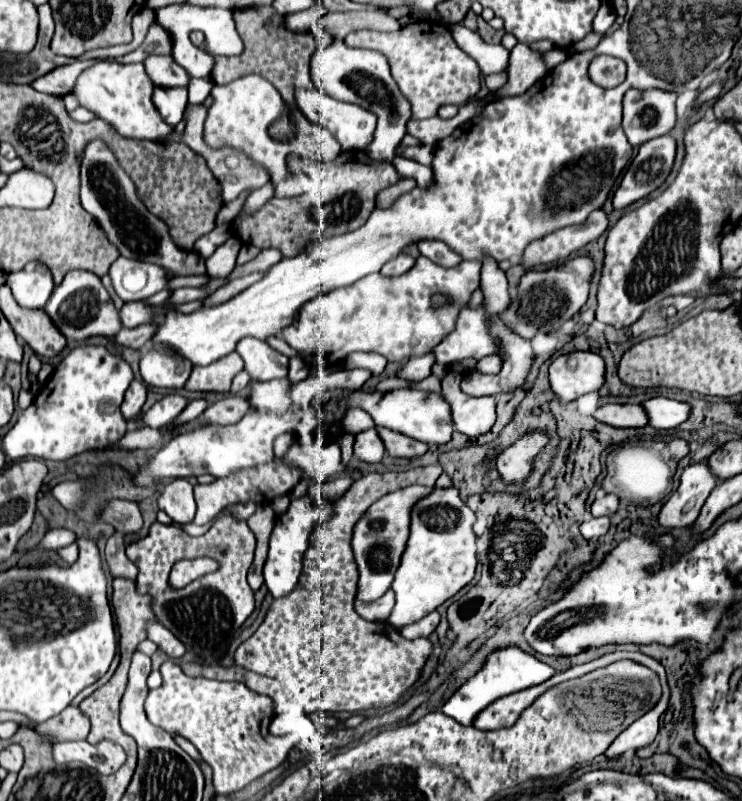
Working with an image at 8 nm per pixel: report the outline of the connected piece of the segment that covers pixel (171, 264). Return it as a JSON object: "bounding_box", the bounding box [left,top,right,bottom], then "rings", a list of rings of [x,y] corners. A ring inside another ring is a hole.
{"bounding_box":[80,140,206,276],"rings":[[[92,140],[86,144],[84,158],[80,162],[80,202],[82,208],[102,228],[106,238],[118,248],[120,256],[164,266],[176,276],[206,274],[206,266],[200,254],[194,250],[182,250],[174,244],[168,226],[144,206],[136,194],[132,178],[124,172],[114,152],[102,140]]]}

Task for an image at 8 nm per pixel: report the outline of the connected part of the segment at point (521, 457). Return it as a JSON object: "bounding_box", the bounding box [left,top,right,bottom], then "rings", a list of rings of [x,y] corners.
{"bounding_box":[496,430,550,486],"rings":[[[530,430],[512,446],[502,450],[496,460],[496,472],[500,474],[502,482],[506,486],[524,484],[524,480],[534,470],[536,456],[544,450],[548,442],[550,442],[550,436],[546,432]]]}

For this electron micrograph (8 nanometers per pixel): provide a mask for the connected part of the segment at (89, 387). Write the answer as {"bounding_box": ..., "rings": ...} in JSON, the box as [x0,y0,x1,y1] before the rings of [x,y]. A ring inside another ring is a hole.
{"bounding_box":[2,346,134,462],"rings":[[[78,346],[62,364],[54,376],[42,386],[34,404],[24,410],[16,426],[2,438],[4,456],[14,462],[26,456],[42,460],[68,460],[80,452],[104,448],[114,444],[126,434],[126,422],[120,416],[120,404],[134,374],[130,366],[112,356],[104,346]]]}

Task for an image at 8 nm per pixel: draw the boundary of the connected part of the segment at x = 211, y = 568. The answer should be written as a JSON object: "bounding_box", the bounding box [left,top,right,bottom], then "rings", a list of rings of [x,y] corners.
{"bounding_box":[170,558,218,588],"rings":[[[194,558],[194,560],[180,560],[174,564],[170,572],[170,586],[172,588],[184,588],[190,582],[202,578],[208,572],[216,572],[218,562],[212,558]]]}

